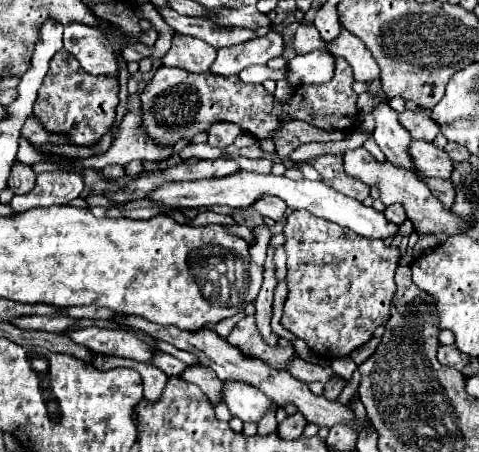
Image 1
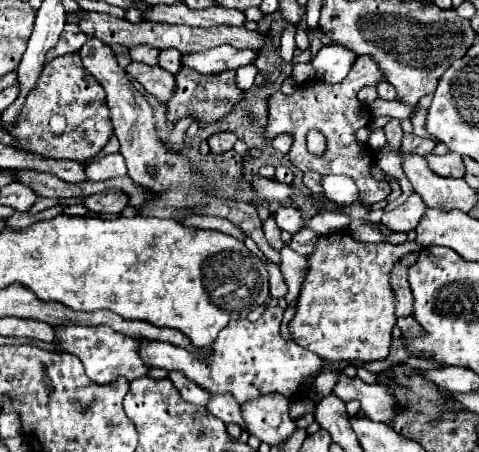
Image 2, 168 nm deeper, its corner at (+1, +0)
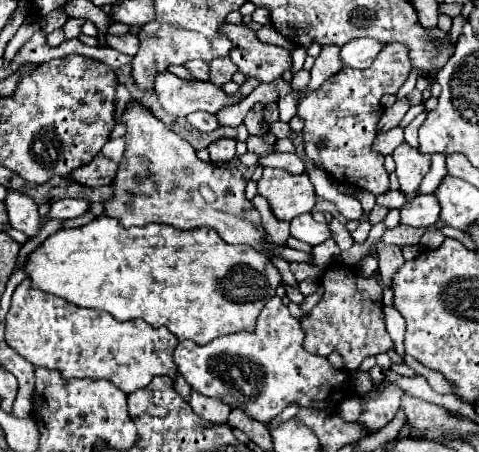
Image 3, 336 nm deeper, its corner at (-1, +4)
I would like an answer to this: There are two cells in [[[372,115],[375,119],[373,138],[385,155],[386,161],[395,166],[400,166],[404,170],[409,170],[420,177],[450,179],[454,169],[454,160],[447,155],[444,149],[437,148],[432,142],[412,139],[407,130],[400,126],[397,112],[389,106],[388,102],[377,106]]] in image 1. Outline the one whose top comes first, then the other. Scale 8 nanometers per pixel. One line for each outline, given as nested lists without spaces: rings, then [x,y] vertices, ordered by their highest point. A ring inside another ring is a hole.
[[[384,102],[373,110],[372,115],[375,119],[373,138],[385,155],[386,161],[418,175],[409,152],[412,136],[400,126],[397,112],[388,102]]]
[[[412,139],[409,152],[418,176],[450,179],[454,169],[454,160],[444,149],[437,148],[432,142]]]

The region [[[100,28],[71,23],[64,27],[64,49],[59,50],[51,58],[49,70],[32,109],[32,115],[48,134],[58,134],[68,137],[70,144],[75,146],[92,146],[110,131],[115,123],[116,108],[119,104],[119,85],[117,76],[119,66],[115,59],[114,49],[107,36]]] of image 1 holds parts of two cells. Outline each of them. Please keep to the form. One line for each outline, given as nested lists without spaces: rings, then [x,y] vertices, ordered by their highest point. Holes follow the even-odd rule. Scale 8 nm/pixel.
[[[71,23],[64,27],[63,44],[87,74],[117,79],[119,66],[114,49],[100,28]]]
[[[61,49],[51,58],[32,115],[48,134],[68,137],[69,143],[75,146],[92,146],[114,126],[119,104],[119,85],[118,79],[113,77],[87,74],[78,60],[67,53],[67,49]]]

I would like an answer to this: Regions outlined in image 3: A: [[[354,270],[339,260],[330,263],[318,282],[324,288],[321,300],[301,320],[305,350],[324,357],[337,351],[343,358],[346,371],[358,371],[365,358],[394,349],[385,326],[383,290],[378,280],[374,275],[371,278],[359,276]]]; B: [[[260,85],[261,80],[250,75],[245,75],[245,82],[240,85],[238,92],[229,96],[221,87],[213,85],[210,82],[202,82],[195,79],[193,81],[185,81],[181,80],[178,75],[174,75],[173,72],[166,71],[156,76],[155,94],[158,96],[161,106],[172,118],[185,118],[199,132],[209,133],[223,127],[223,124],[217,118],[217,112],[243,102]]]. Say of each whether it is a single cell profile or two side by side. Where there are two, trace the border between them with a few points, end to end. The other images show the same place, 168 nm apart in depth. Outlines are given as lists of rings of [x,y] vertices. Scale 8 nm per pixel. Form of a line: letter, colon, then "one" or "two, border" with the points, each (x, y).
A: one
B: two, border (216, 114), (205, 110), (197, 110), (188, 113), (184, 117)

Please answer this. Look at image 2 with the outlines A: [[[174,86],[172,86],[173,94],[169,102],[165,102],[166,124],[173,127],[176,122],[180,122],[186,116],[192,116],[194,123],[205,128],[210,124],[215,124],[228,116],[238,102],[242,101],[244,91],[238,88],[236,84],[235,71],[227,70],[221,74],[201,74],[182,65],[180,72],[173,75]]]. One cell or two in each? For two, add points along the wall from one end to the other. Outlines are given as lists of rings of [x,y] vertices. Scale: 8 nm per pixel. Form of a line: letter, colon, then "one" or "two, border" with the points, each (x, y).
A: one

